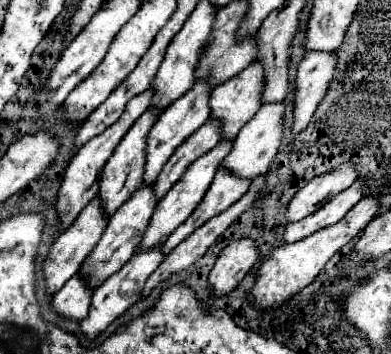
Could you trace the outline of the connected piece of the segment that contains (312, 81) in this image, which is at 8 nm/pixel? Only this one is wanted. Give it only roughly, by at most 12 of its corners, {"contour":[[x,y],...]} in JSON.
{"contour":[[311,51],[297,71],[301,133],[337,69],[335,51]]}

